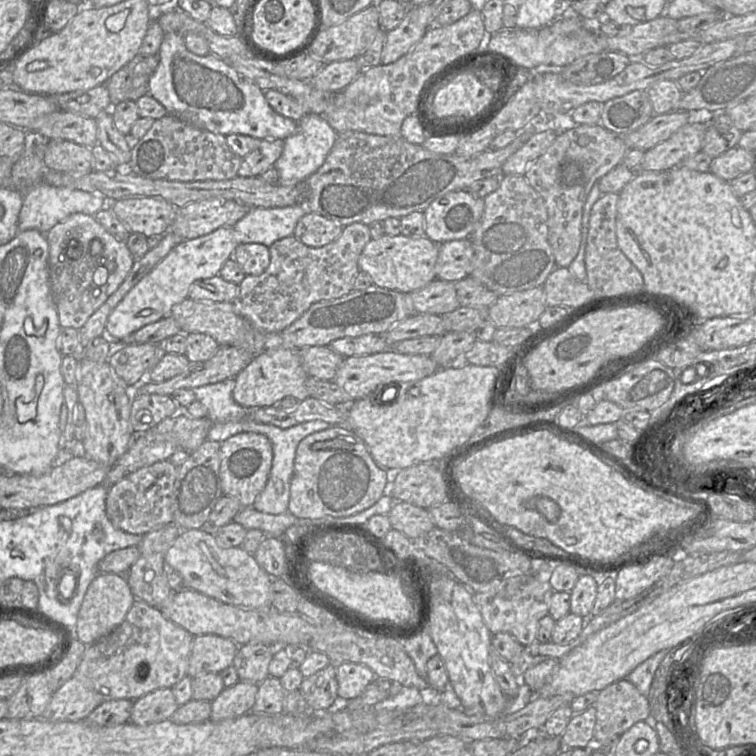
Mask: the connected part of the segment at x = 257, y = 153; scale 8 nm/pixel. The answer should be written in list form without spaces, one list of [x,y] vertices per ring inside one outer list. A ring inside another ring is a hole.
[[[262,139],[255,150],[242,158],[238,175],[241,177],[256,177],[274,166],[283,151],[283,142],[280,139]]]

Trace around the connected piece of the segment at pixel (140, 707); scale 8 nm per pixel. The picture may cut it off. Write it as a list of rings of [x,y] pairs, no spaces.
[[[171,688],[157,689],[133,701],[130,722],[139,726],[159,723],[179,708]]]

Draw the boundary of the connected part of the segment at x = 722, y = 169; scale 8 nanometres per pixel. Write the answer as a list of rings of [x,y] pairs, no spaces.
[[[736,146],[713,158],[709,172],[730,182],[740,175],[748,173],[751,166],[751,151]]]

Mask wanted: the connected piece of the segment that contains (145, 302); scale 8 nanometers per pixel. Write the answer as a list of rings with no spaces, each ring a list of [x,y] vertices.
[[[220,227],[209,234],[177,243],[110,313],[105,334],[113,341],[126,340],[142,327],[170,315],[175,305],[189,298],[190,287],[195,281],[219,274],[223,264],[233,257],[238,244],[232,227]]]

